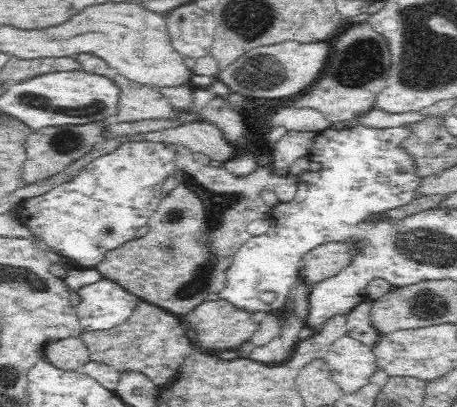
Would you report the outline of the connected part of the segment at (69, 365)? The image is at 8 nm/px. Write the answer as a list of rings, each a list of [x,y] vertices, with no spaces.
[[[67,336],[66,339],[48,343],[43,354],[60,371],[76,371],[92,361],[88,347],[76,336]]]

